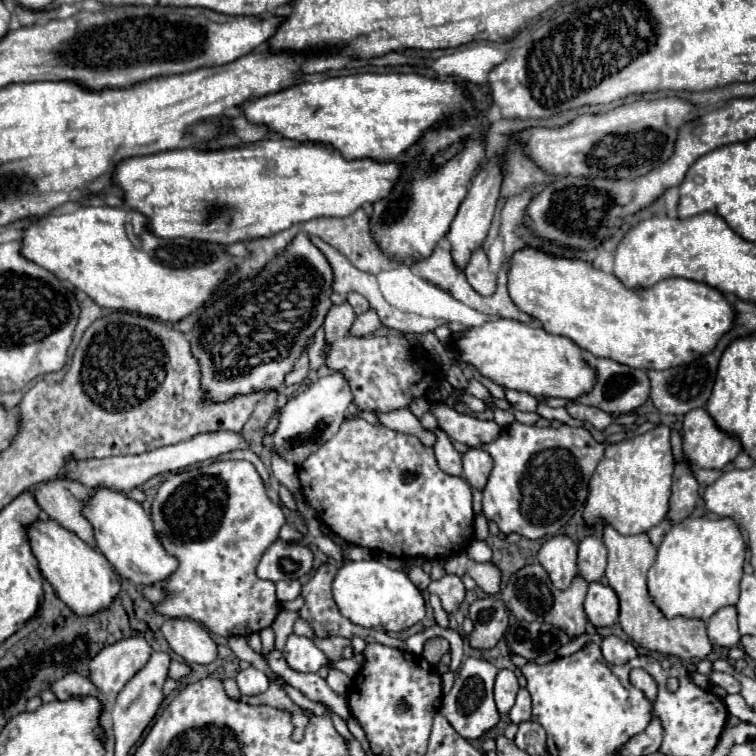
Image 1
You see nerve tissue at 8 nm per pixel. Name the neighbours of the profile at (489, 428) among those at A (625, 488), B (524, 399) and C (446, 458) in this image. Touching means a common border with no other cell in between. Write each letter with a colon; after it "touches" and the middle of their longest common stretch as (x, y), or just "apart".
A: apart
B: apart
C: touches (445, 433)

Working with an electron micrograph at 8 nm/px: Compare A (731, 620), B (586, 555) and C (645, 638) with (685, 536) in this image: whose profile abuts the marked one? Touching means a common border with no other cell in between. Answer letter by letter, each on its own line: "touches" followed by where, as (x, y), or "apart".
A: touches (719, 609)
B: apart
C: touches (655, 600)

